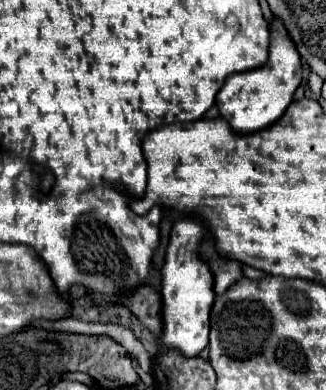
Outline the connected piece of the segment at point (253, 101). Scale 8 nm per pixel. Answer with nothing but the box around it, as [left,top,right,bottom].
[216,20,302,134]

